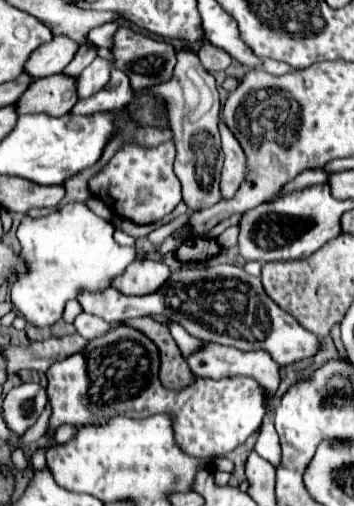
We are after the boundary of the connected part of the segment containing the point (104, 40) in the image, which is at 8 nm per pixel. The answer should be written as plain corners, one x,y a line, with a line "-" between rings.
111,22
111,24
103,24
101,28
95,28
95,30
91,30
89,34
89,38
91,38
91,42
97,46
97,48
103,48
103,50
111,50
111,46
113,46
113,32
117,32
121,26
119,24
115,24
115,22

